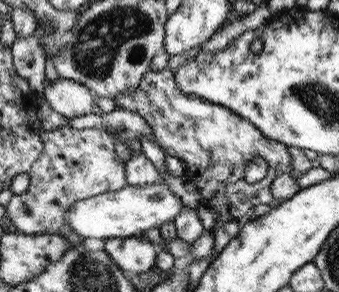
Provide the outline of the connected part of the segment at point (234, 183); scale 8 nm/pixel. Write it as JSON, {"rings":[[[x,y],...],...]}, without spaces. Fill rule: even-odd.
{"rings":[[[168,66],[155,71],[148,70],[143,81],[138,85],[138,89],[126,95],[120,95],[115,101],[120,109],[138,113],[148,122],[158,145],[162,147],[166,155],[178,157],[186,163],[185,178],[190,183],[194,183],[200,193],[200,201],[216,212],[216,219],[220,223],[238,220],[248,213],[251,207],[273,201],[272,182],[276,181],[276,178],[284,172],[291,173],[294,168],[294,160],[291,158],[291,152],[288,151],[290,147],[287,144],[264,136],[263,132],[256,128],[251,120],[244,119],[243,116],[228,107],[210,103],[206,99],[200,99],[200,97],[180,91],[180,87],[176,85],[176,71],[172,71]],[[256,156],[267,160],[268,171],[262,181],[248,183],[244,175],[245,167]]]}

